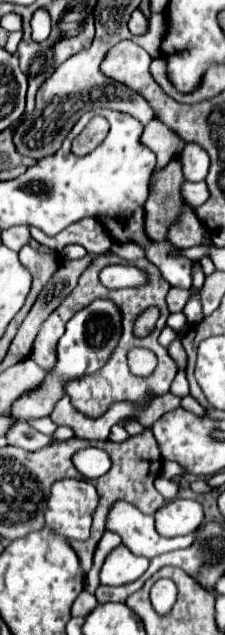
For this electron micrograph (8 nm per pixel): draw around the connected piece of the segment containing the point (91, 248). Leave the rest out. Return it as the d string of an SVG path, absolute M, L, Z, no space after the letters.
M80 219L78 223L72 223L54 237L44 235L42 231L38 231L38 227L28 227L28 229L38 243L48 245L58 253L68 245L82 245L92 255L100 255L112 247L112 239L104 231L104 225L96 219Z

